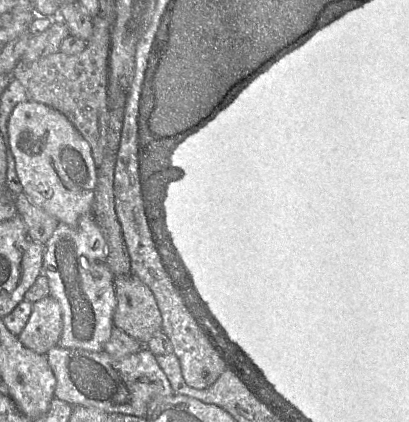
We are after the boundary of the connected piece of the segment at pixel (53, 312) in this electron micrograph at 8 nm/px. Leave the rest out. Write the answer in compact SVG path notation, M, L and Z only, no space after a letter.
M49 295L33 303L31 315L17 337L25 347L46 355L52 347L58 345L62 330L61 306Z

